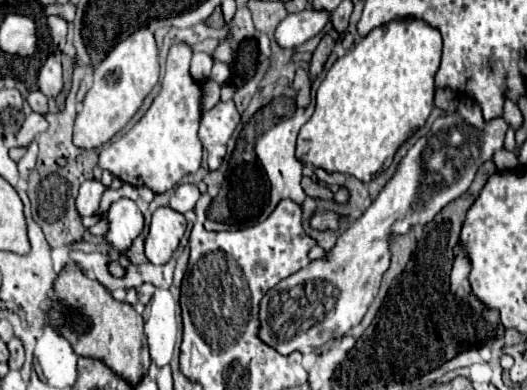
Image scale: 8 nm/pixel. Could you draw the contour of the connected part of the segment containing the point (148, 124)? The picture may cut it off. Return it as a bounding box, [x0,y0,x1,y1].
[99,46,203,194]

